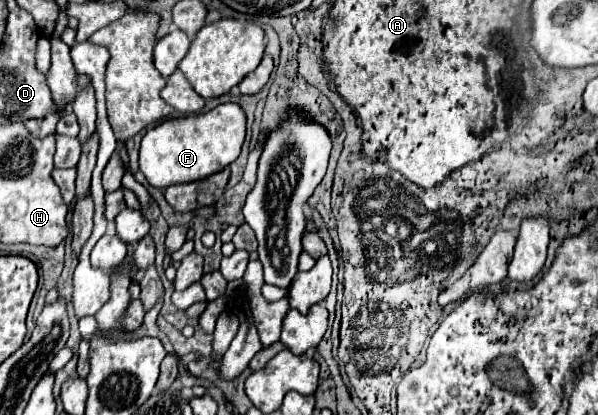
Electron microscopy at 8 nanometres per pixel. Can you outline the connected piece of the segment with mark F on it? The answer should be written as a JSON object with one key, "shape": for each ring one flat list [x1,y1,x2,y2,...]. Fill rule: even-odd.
{"shape":[[224,103,208,113,168,119,148,129,140,145,140,171,152,187,172,187,210,177,230,165,246,135,246,115,236,103]]}

